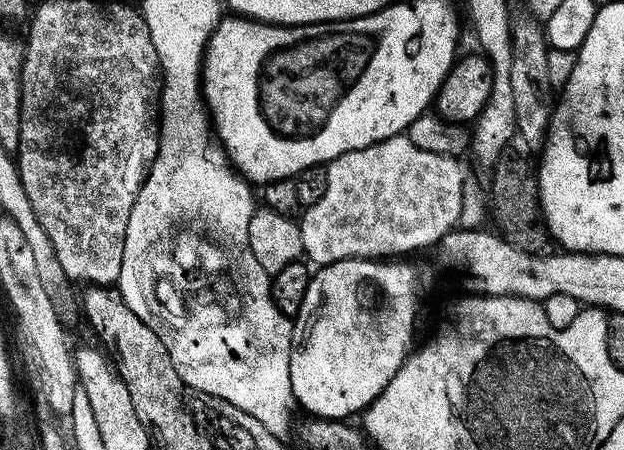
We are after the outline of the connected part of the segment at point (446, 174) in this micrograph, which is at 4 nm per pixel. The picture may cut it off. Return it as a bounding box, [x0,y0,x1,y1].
[298,133,465,268]

